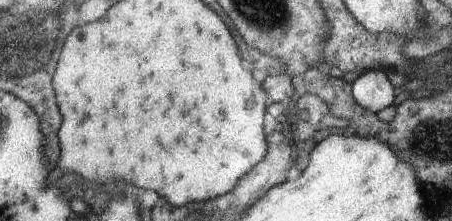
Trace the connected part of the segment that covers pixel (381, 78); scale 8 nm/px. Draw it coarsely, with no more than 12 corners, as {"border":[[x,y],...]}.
{"border":[[382,71],[350,83],[354,102],[376,114],[392,105],[394,88]]}

